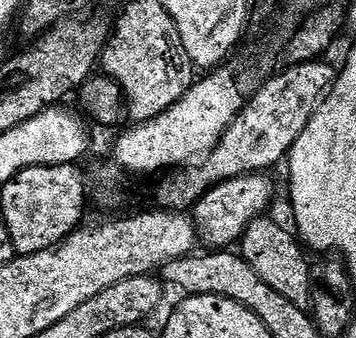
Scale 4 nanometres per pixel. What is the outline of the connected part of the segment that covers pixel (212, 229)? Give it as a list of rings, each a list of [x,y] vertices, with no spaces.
[[[265,173],[255,175],[240,175],[234,179],[223,181],[215,185],[205,194],[192,208],[191,218],[193,226],[197,228],[197,237],[204,246],[209,249],[229,249],[240,240],[241,234],[245,232],[247,225],[253,219],[264,216],[273,199],[273,187],[269,184],[270,176]]]

